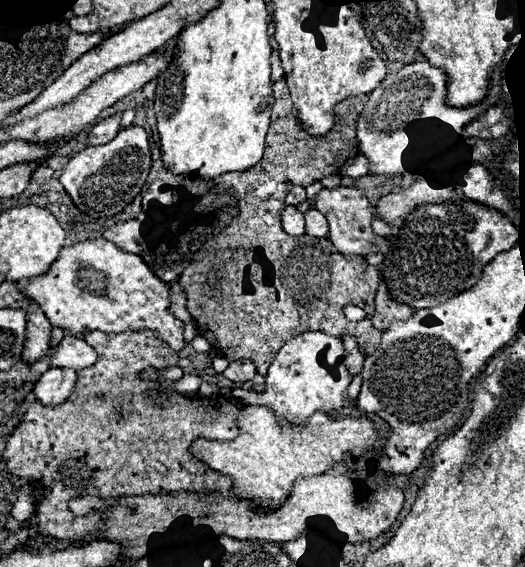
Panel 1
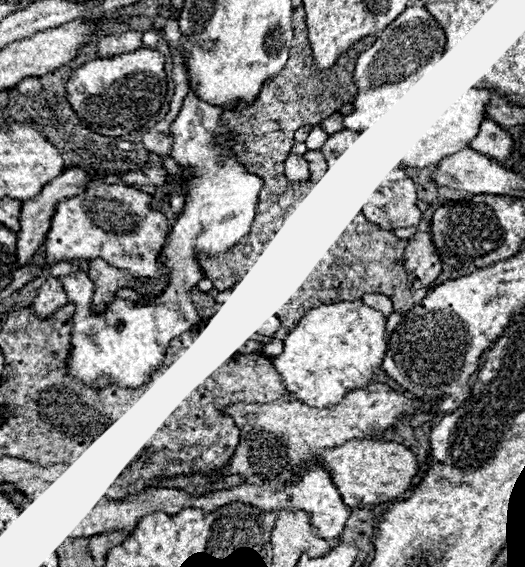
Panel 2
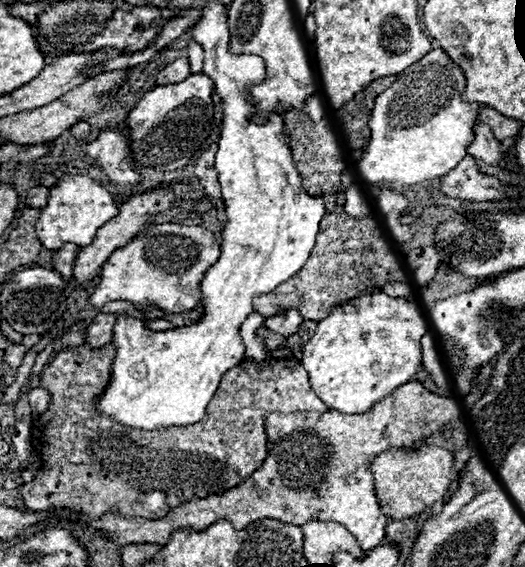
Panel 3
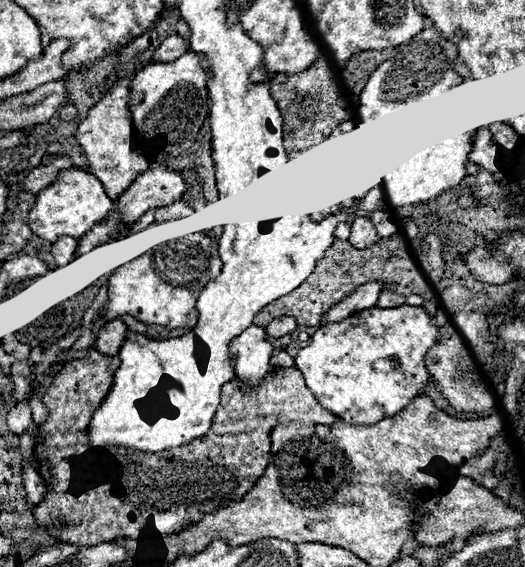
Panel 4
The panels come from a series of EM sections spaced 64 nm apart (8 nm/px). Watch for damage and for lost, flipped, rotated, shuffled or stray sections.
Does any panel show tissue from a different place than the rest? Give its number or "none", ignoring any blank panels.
none

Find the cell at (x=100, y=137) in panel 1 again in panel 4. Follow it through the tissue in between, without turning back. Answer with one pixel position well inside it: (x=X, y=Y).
(x=174, y=46)

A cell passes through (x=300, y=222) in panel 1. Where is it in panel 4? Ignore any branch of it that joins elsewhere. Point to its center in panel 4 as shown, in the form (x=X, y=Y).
(x=363, y=237)

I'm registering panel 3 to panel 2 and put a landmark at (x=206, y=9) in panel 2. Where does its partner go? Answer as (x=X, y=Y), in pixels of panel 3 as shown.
(x=248, y=30)

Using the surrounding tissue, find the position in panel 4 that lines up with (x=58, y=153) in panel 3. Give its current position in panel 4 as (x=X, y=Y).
(x=51, y=140)

